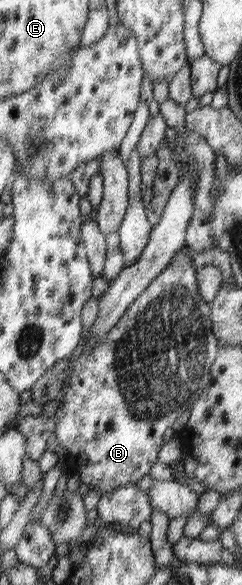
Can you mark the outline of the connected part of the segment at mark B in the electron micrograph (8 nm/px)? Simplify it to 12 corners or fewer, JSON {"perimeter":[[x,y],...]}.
{"perimeter":[[187,245],[73,364],[57,440],[101,493],[137,484],[222,345]]}

